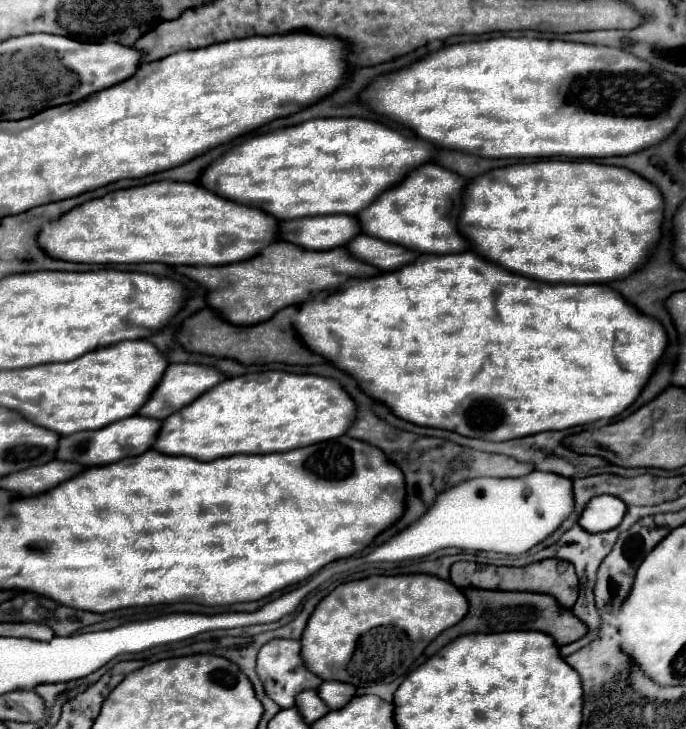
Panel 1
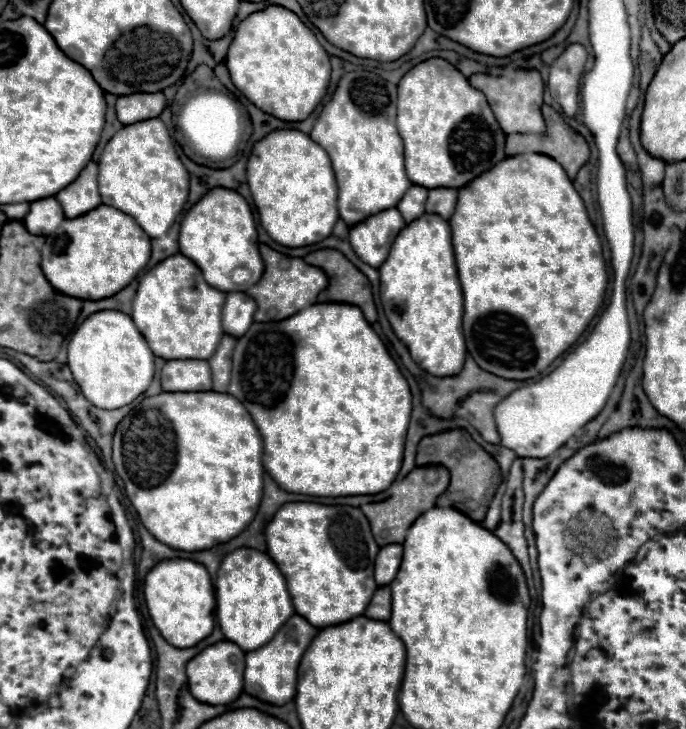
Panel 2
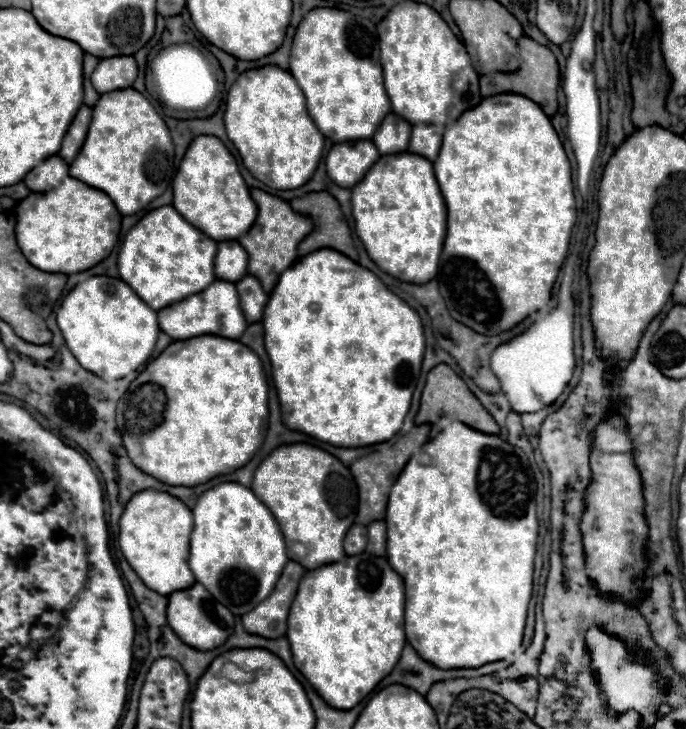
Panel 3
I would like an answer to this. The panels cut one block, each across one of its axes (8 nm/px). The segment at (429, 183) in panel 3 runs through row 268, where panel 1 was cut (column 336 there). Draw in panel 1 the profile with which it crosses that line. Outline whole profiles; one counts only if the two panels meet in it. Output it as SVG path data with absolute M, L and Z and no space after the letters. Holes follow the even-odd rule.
M278 370L254 372L216 384L188 406L164 418L152 450L196 460L284 452L342 436L354 412L354 402L336 380Z

